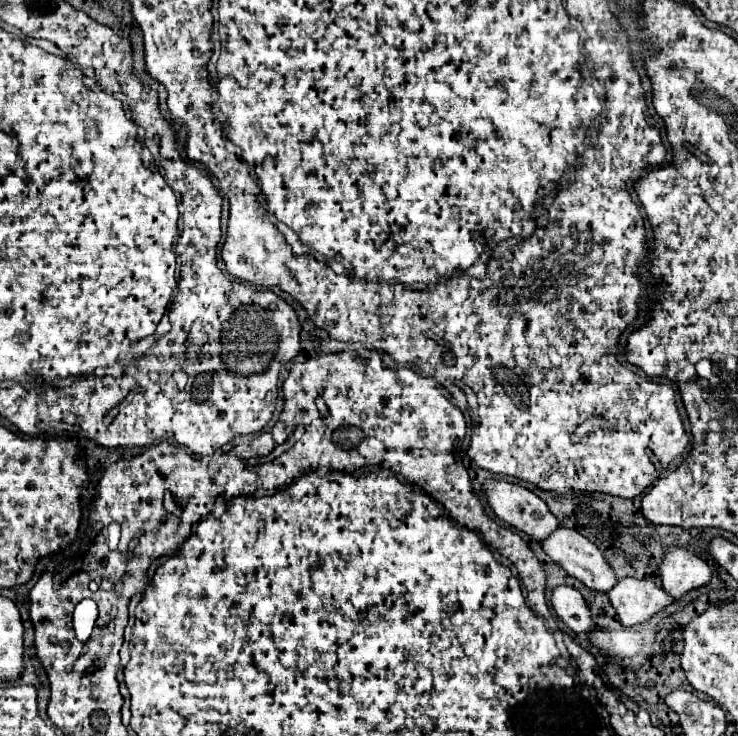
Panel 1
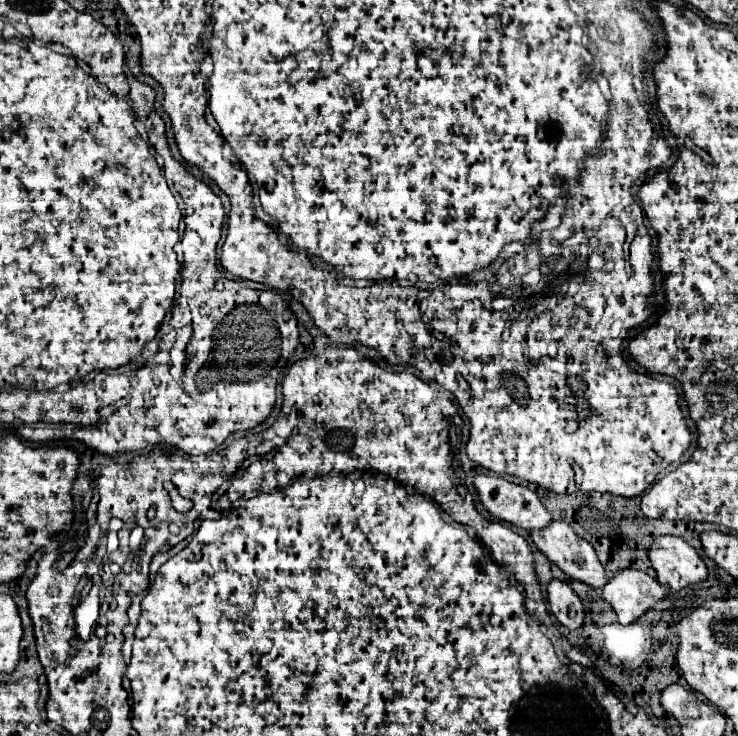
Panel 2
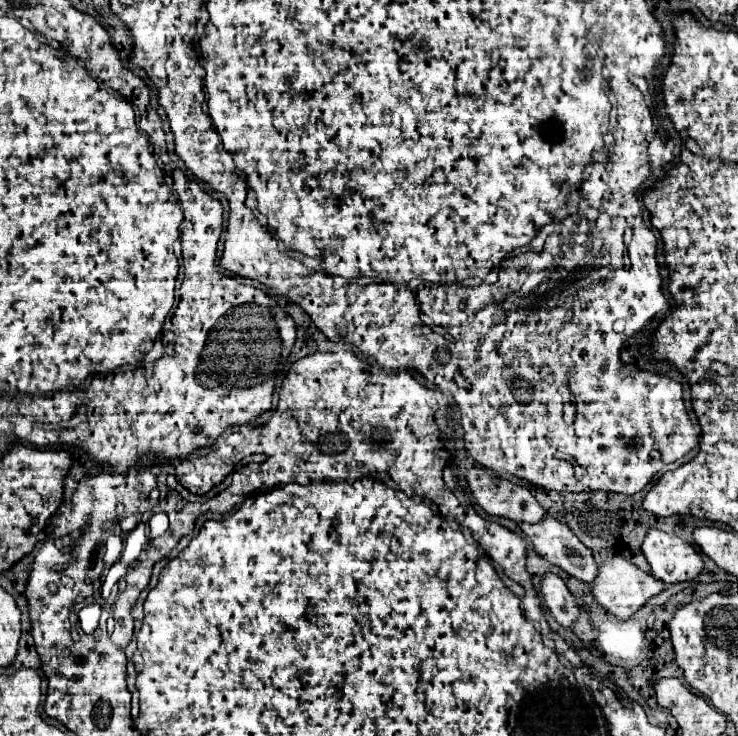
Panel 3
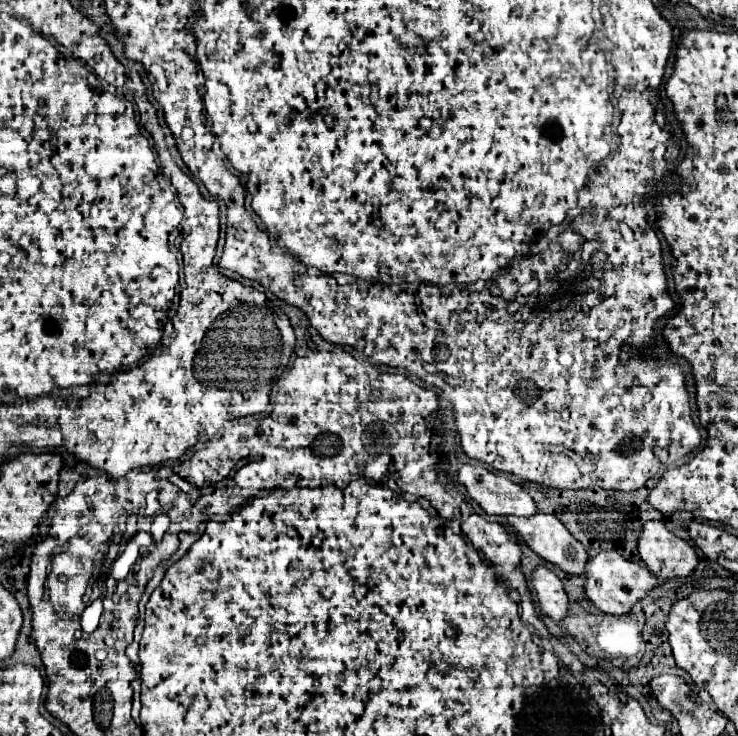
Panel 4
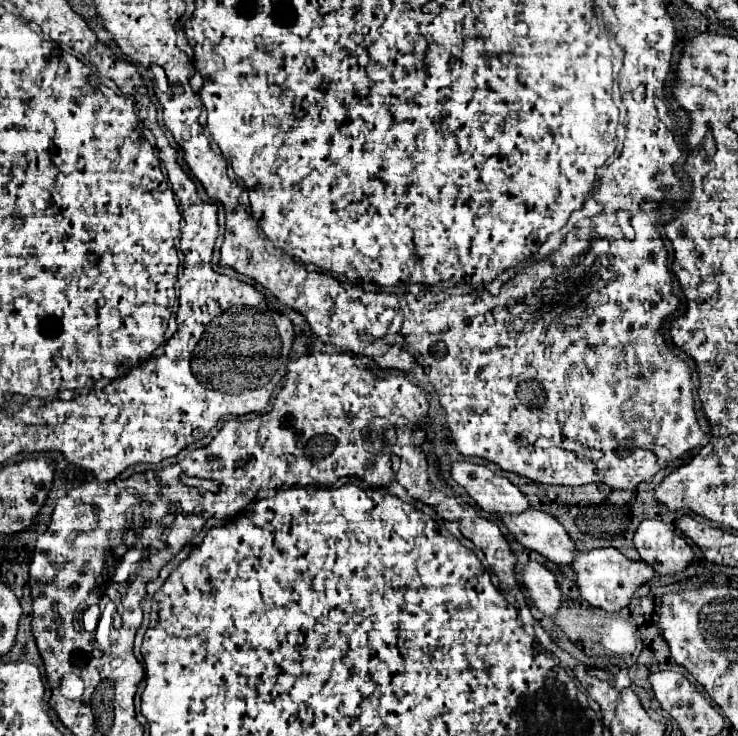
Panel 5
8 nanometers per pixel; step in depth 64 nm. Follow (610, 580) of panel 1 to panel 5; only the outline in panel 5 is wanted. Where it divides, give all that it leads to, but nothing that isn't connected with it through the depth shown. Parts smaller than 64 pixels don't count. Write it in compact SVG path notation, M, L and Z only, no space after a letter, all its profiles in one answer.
M528 508L528 512L500 514L500 520L516 542L540 552L550 562L570 566L576 558L574 542L552 514Z

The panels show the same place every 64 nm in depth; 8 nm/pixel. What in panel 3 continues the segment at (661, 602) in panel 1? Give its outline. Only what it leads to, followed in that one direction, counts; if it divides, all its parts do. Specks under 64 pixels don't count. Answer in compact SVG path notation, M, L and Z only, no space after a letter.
M614 554L606 558L602 564L598 564L598 576L592 582L592 596L594 600L612 616L620 620L628 620L640 606L644 606L652 596L660 594L664 590L664 582L658 582L652 574L640 570L620 554Z

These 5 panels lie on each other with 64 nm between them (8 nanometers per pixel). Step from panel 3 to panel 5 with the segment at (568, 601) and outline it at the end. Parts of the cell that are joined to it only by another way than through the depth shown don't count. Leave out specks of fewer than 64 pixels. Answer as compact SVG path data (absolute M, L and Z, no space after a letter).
M528 562L522 568L522 586L528 590L532 604L540 612L554 616L554 612L560 608L562 596L556 584L556 576L540 562Z

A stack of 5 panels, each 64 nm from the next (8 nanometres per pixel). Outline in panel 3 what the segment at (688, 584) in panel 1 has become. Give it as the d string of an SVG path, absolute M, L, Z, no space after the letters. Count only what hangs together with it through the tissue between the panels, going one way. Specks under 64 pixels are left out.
M652 526L642 542L642 554L646 556L652 576L662 582L694 580L702 570L702 556L692 544Z

